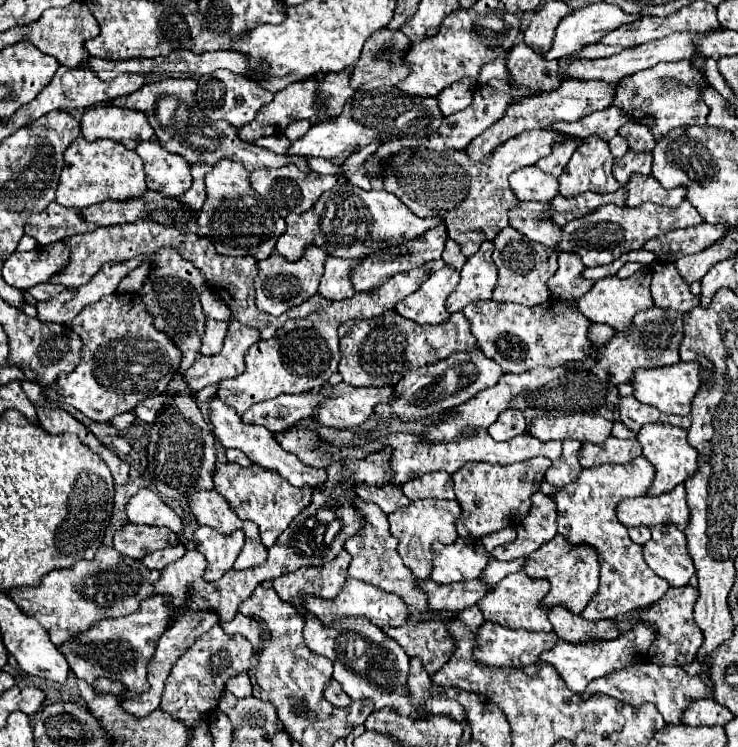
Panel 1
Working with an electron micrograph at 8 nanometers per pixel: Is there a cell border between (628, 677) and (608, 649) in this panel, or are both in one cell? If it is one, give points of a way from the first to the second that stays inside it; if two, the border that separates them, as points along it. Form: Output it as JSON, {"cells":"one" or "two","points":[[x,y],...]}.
{"cells":"two","points":[[584,693],[593,680],[602,678],[607,674],[612,674],[617,670],[626,668],[628,665],[638,664],[640,661],[648,661]]}

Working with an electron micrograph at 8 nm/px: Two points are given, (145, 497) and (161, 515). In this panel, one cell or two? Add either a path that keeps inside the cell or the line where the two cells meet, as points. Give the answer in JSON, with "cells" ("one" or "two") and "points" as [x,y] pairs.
{"cells":"one","points":[[161,513]]}

